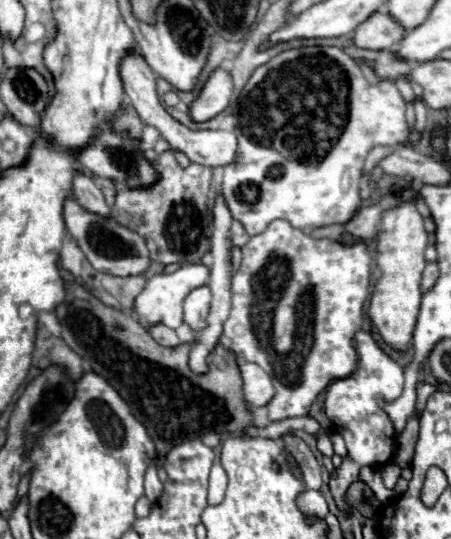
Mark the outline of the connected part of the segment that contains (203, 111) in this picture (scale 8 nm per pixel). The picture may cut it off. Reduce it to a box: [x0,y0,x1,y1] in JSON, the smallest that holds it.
[188,69,232,123]

